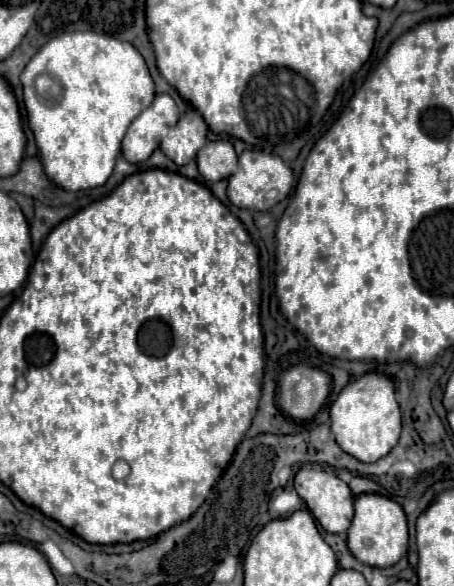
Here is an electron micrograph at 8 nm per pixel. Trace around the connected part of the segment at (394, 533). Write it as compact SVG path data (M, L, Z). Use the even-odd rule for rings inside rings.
M363 493L355 497L355 517L347 533L347 545L361 563L371 567L395 565L407 553L407 539L407 519L399 503L375 493Z

